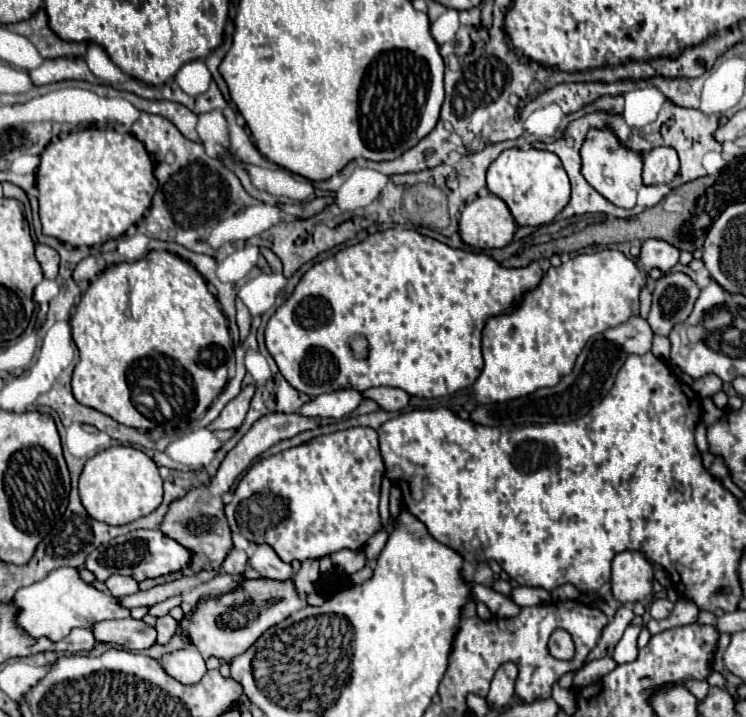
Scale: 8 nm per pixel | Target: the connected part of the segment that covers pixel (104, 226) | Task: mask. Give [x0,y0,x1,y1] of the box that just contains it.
[37,129,157,247]

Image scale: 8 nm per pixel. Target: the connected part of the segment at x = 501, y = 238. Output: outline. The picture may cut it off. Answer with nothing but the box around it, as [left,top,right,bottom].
[459,193,517,249]

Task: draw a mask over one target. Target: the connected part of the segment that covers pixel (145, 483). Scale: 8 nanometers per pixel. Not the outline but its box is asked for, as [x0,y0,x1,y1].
[79,447,163,525]

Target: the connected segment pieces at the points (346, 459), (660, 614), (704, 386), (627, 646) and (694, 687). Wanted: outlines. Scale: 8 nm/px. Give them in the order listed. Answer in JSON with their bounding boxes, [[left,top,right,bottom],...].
[[225,427,383,561],[649,597,673,619],[691,375,723,397],[611,625,641,663],[687,681,709,699]]

